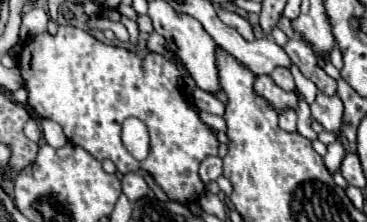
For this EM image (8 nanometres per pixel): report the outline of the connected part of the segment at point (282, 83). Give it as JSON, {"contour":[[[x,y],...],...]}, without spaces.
{"contour":[[[278,67],[276,71],[272,71],[270,77],[272,77],[274,83],[276,83],[278,87],[282,87],[284,91],[296,91],[296,87],[294,87],[294,79],[292,79],[292,73],[290,73],[288,69]]]}

